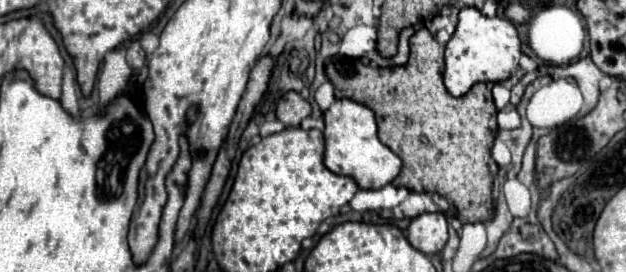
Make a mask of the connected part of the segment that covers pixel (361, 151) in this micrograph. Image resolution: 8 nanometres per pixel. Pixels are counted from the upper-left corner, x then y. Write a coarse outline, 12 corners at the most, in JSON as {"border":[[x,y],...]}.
{"border":[[356,100],[324,112],[324,164],[378,190],[402,168]]}

